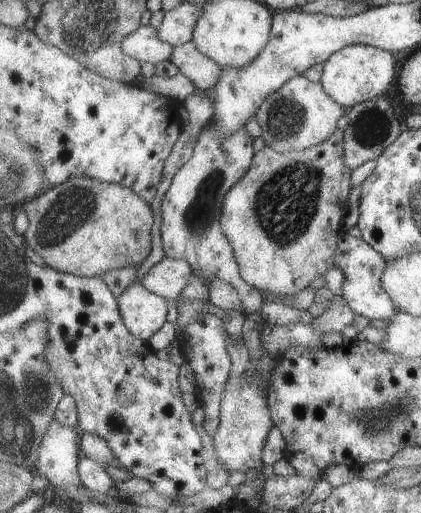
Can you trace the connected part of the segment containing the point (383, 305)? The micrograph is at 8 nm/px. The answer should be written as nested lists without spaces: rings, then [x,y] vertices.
[[[346,232],[339,240],[339,249],[335,255],[335,265],[342,270],[344,282],[342,283],[343,298],[350,309],[355,313],[369,319],[383,319],[390,322],[399,312],[394,298],[382,285],[383,271],[387,269],[388,261],[364,238],[357,239]]]

